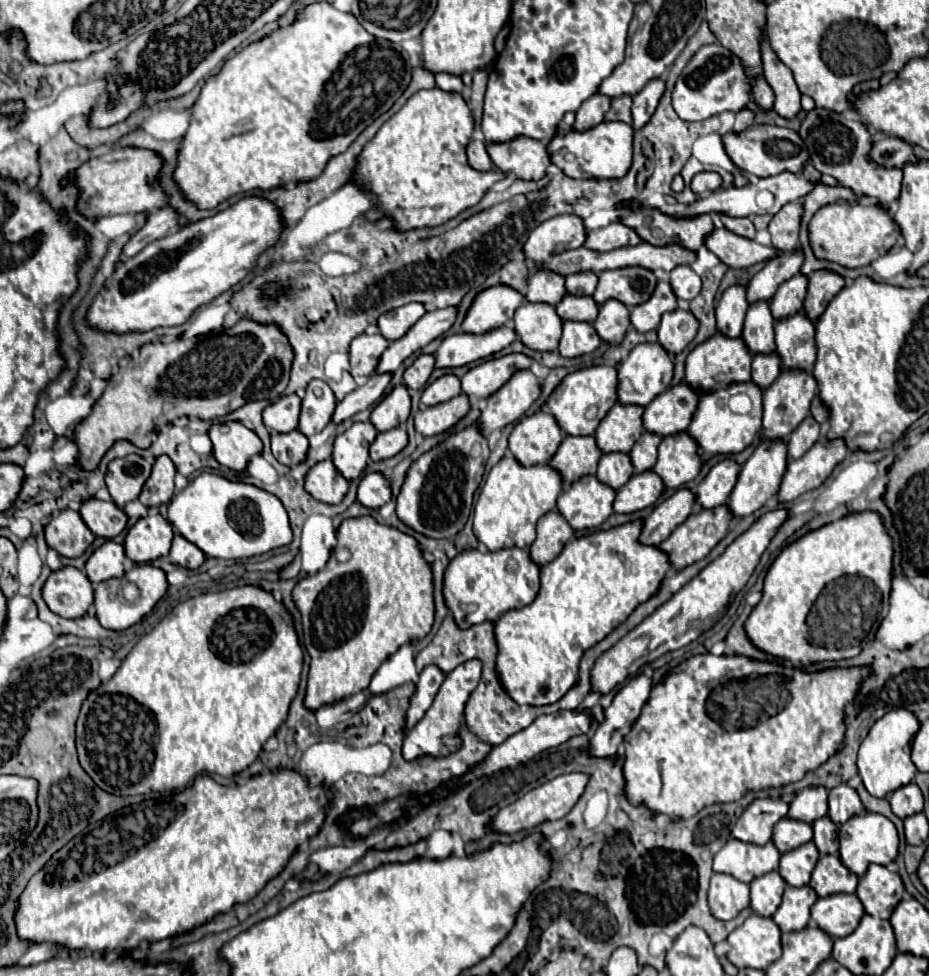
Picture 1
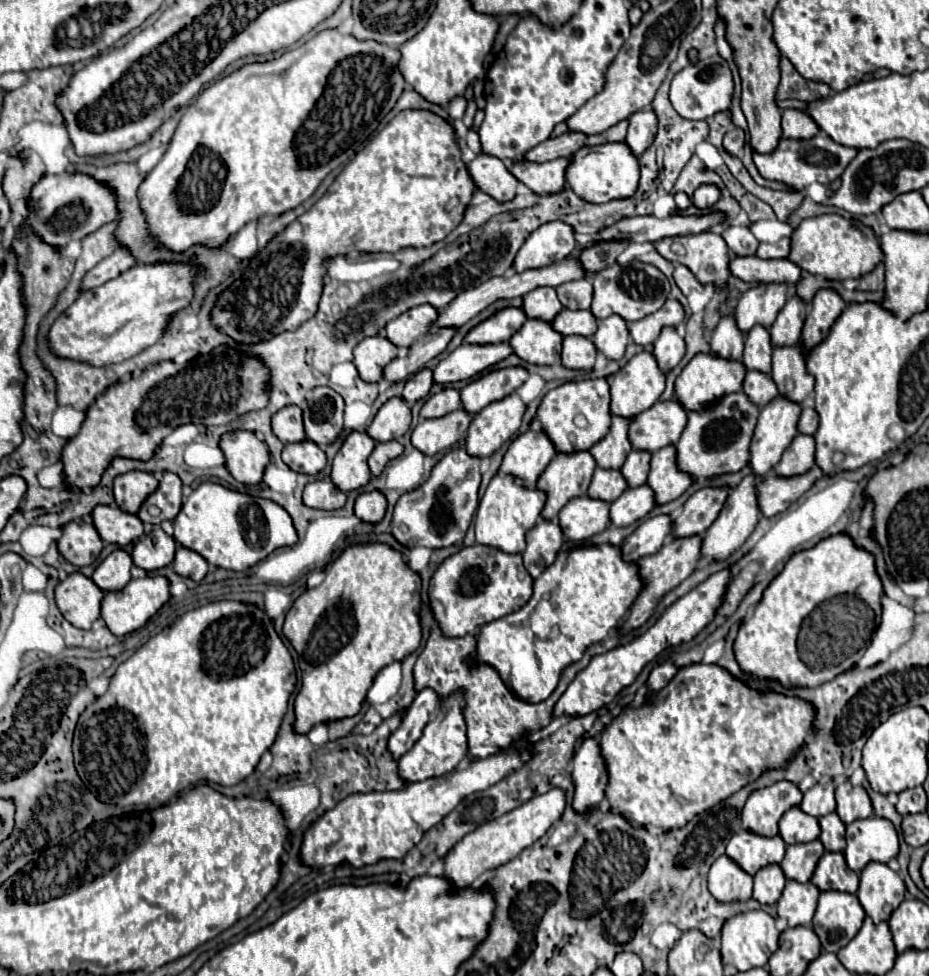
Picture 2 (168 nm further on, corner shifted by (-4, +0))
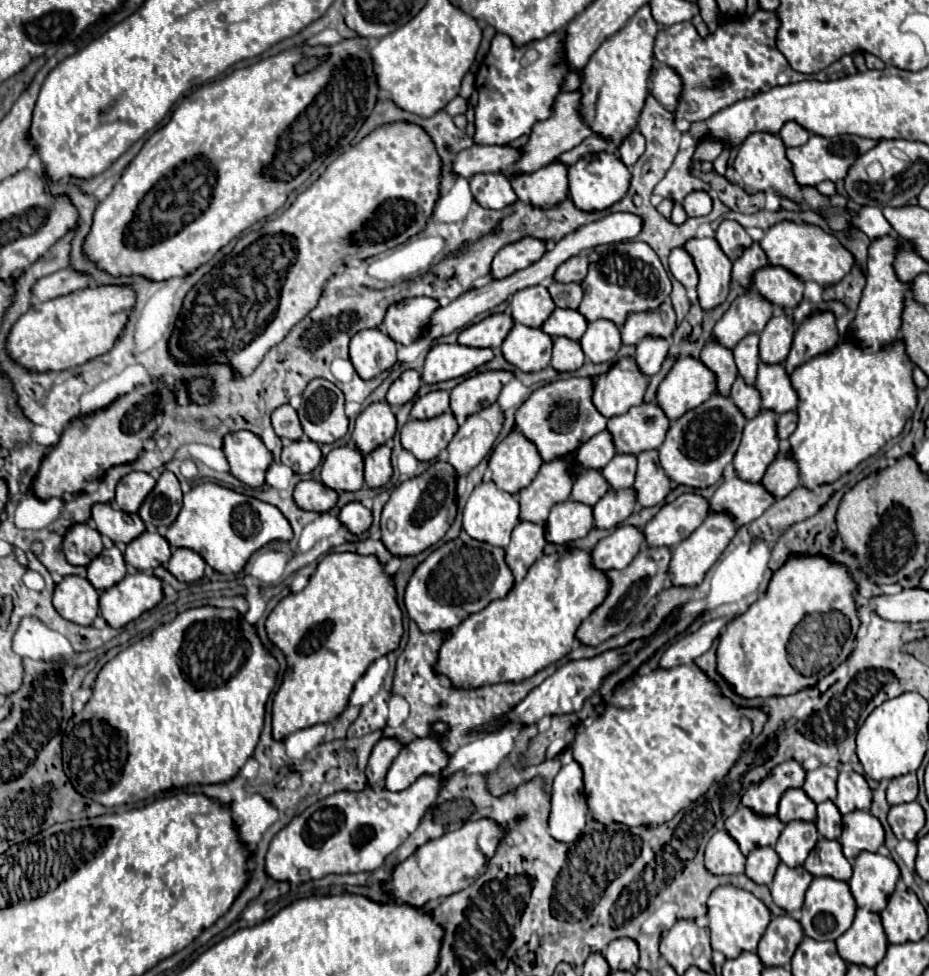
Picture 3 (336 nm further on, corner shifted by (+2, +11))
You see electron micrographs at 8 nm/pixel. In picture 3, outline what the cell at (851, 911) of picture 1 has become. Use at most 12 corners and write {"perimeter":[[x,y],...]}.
{"perimeter":[[814,878],[800,924],[814,940],[850,928],[856,902],[846,882]]}

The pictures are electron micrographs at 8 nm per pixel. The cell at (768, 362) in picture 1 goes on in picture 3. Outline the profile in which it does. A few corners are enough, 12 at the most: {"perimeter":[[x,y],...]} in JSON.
{"perimeter":[[736,378],[730,392],[746,418],[760,412],[762,396],[754,384]]}

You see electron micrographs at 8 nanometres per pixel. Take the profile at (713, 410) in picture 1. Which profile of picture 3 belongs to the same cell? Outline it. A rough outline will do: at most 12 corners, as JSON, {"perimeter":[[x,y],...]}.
{"perimeter":[[712,394],[672,422],[658,448],[676,484],[716,484],[746,416]]}

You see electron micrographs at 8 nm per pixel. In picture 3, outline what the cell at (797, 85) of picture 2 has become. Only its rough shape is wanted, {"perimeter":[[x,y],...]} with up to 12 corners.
{"perimeter":[[776,12],[732,18],[708,38],[662,30],[658,62],[684,80],[676,120],[742,98],[856,74],[850,56],[816,74],[776,48]]}

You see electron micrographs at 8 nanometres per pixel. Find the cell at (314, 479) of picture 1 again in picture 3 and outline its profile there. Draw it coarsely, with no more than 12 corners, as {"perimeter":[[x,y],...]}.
{"perimeter":[[300,480],[294,502],[326,512],[338,494],[316,480]]}

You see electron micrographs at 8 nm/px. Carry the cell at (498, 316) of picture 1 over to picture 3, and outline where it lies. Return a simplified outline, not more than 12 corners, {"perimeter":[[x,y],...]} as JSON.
{"perimeter":[[492,314],[462,330],[458,342],[498,348],[514,320]]}

